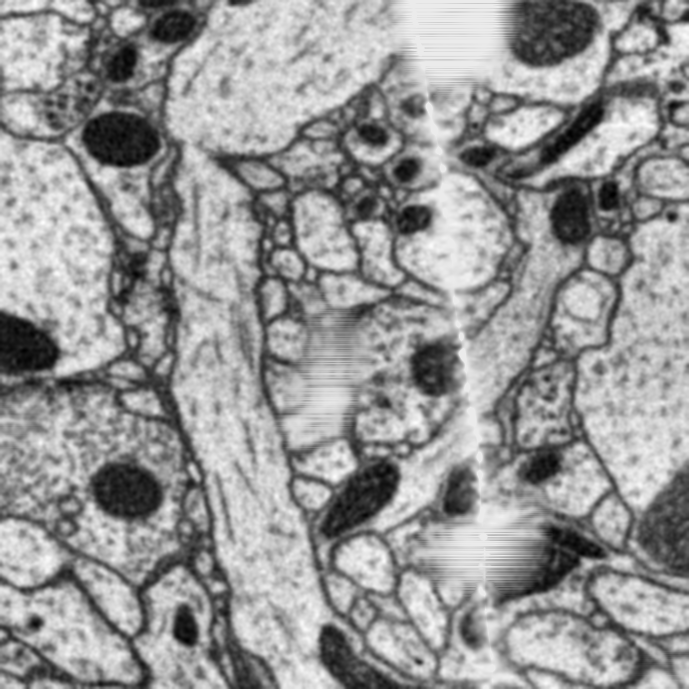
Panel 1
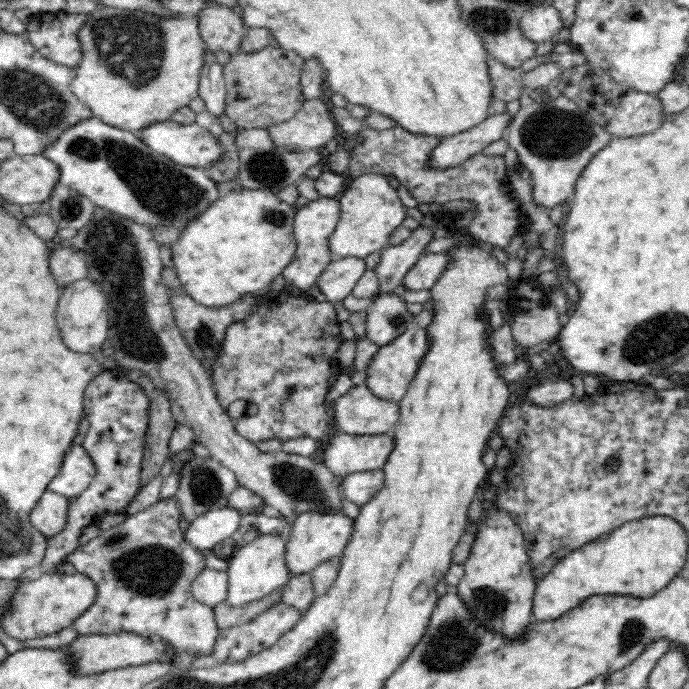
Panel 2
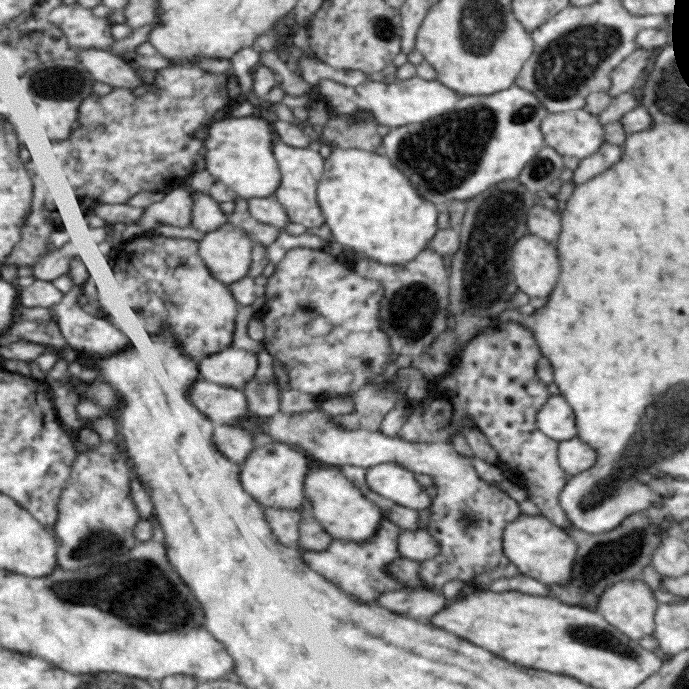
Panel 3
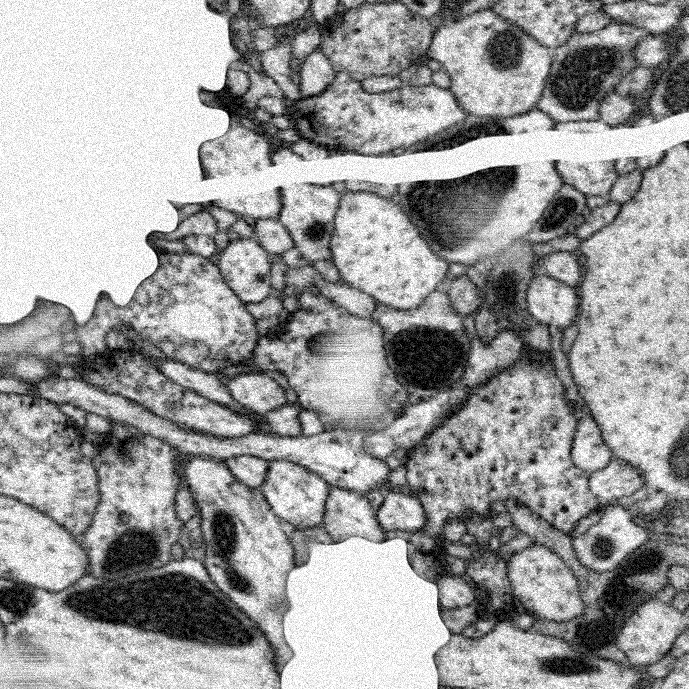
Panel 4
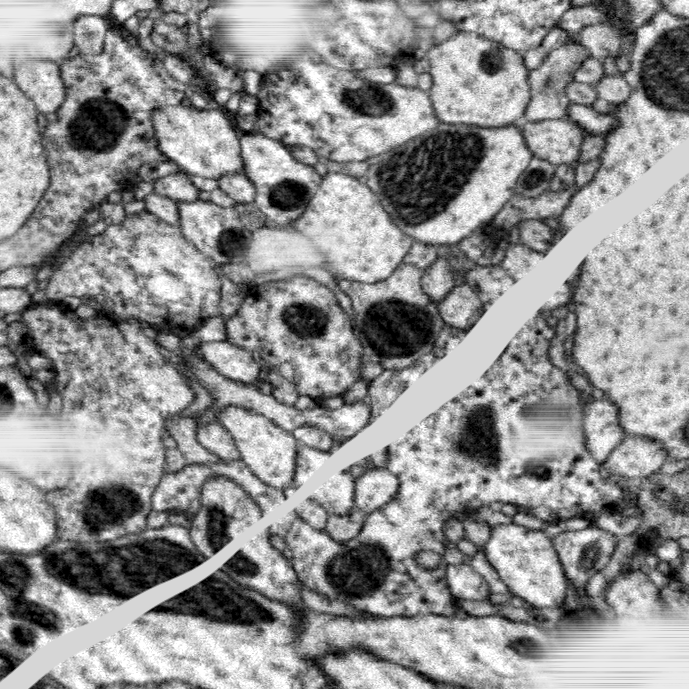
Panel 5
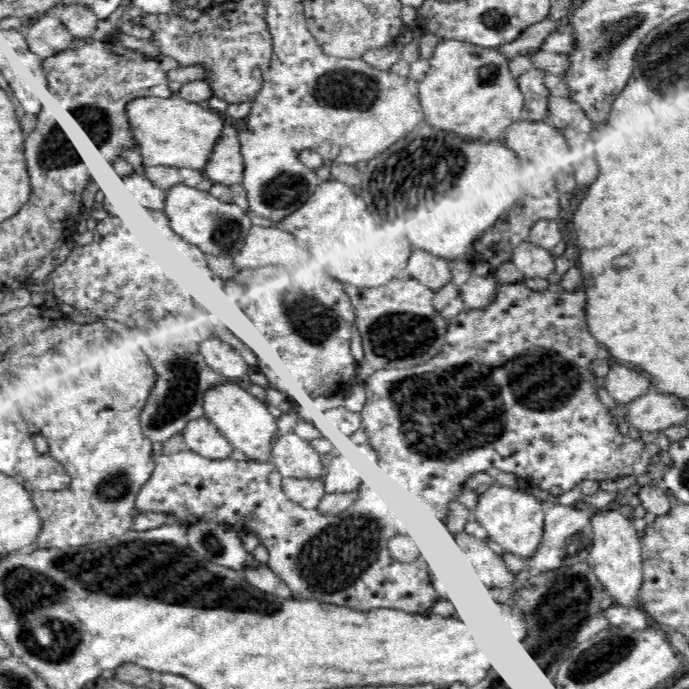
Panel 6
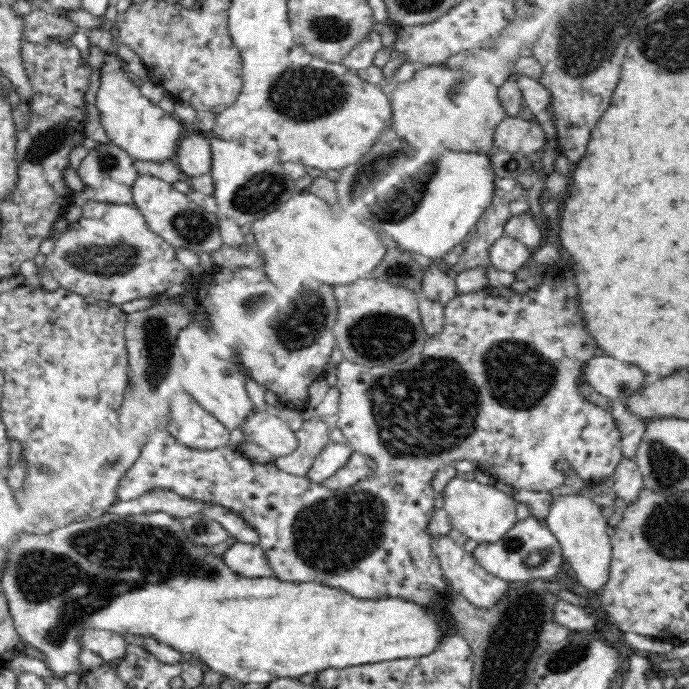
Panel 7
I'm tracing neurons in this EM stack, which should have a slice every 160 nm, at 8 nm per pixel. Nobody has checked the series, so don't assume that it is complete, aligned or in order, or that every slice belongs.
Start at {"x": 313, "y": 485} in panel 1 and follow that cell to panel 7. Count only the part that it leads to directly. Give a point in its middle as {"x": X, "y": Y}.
{"x": 192, "y": 426}

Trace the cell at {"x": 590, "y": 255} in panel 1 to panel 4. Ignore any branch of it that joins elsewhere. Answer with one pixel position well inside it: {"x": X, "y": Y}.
{"x": 564, "y": 267}

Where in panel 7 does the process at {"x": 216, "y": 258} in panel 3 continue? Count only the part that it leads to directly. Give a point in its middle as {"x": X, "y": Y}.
{"x": 176, "y": 219}

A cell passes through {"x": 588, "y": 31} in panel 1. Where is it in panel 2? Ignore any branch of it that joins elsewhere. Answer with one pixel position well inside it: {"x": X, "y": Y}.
{"x": 136, "y": 69}

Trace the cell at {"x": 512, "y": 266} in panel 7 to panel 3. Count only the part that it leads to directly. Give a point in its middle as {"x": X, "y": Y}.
{"x": 535, "y": 263}

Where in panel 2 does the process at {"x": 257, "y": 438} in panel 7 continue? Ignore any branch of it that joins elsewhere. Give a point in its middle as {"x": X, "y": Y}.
{"x": 256, "y": 569}

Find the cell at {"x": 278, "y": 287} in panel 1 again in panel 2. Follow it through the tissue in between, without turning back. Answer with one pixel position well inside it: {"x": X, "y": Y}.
{"x": 430, "y": 267}

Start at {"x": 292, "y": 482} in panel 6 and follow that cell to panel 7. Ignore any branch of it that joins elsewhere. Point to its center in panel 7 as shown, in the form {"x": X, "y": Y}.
{"x": 311, "y": 441}

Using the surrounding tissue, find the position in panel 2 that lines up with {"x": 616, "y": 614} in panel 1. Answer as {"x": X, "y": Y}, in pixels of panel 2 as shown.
{"x": 37, "y": 627}

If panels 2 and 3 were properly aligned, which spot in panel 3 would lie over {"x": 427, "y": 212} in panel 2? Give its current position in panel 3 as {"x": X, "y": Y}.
{"x": 203, "y": 170}

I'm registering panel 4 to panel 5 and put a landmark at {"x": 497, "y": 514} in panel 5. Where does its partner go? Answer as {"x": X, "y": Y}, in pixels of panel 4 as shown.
{"x": 491, "y": 520}

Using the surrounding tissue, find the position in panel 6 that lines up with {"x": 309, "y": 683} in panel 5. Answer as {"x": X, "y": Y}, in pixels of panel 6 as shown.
{"x": 300, "y": 686}

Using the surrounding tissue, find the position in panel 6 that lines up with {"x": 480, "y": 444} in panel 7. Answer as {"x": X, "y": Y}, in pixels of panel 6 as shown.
{"x": 491, "y": 439}

